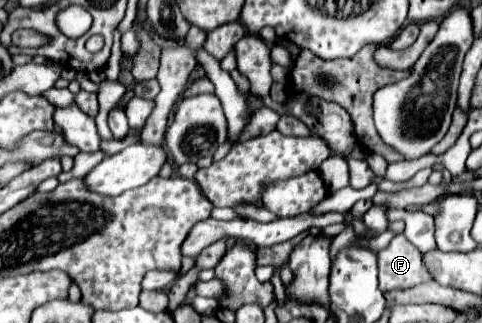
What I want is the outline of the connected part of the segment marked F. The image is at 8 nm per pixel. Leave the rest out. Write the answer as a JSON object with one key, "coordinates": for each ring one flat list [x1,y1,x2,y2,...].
{"coordinates":[[392,239,378,255,382,291,406,289,430,281,430,273,422,267,422,253,408,239]]}

